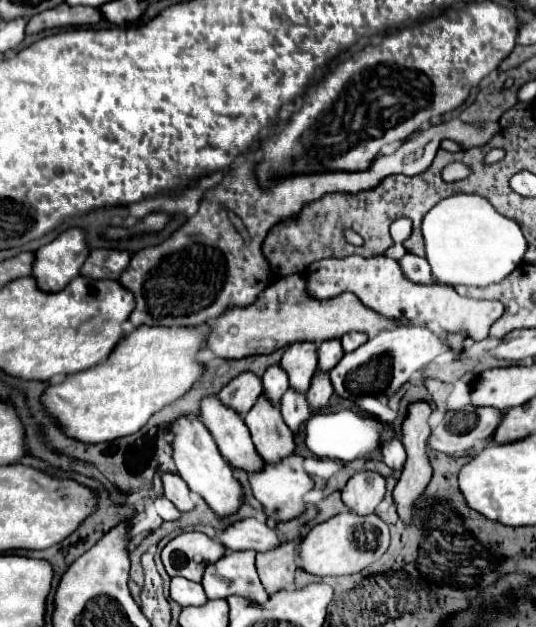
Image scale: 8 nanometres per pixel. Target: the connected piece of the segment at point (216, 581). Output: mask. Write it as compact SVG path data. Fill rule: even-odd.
M227 551L223 559L205 569L201 585L209 599L239 595L261 605L269 597L255 569L255 551Z

